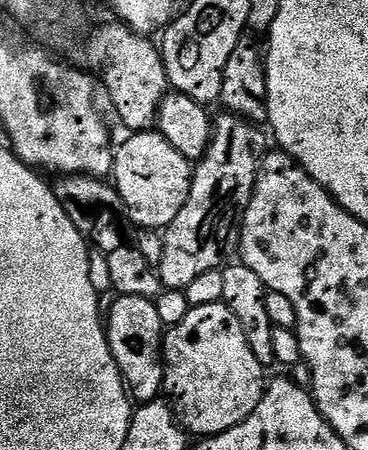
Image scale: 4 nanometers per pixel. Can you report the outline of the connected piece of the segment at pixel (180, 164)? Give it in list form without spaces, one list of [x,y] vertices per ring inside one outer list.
[[[159,130],[137,131],[129,134],[127,138],[128,140],[121,147],[119,144],[115,148],[111,178],[114,180],[117,193],[124,202],[124,210],[129,224],[152,231],[167,229],[174,221],[174,217],[178,217],[178,213],[182,213],[182,205],[186,205],[186,201],[190,197],[193,164],[186,157],[182,157],[182,153],[178,153],[178,149],[174,149],[174,145],[170,145],[170,141],[166,141],[166,137],[162,137]]]

